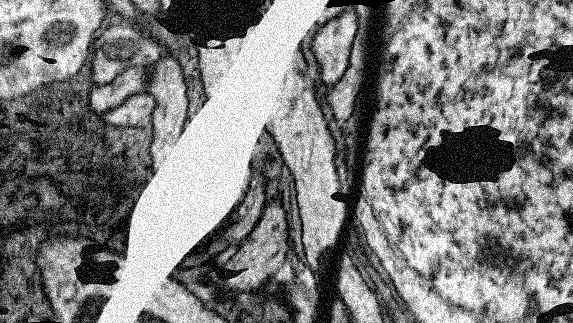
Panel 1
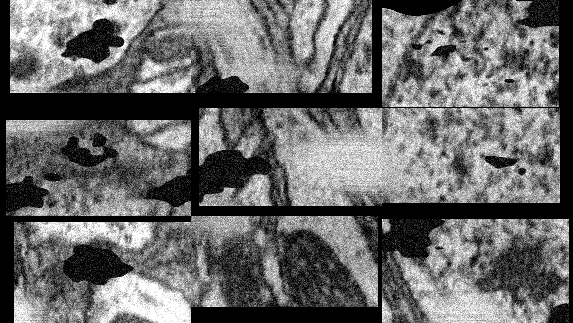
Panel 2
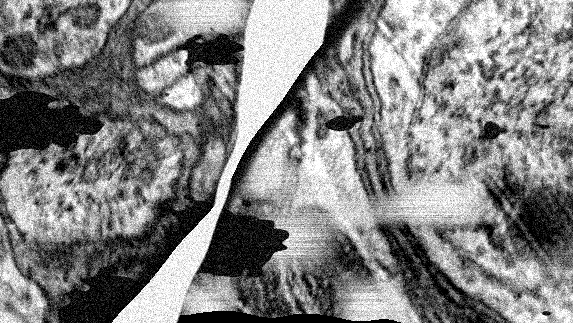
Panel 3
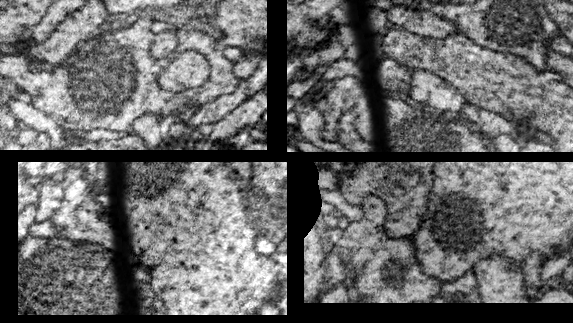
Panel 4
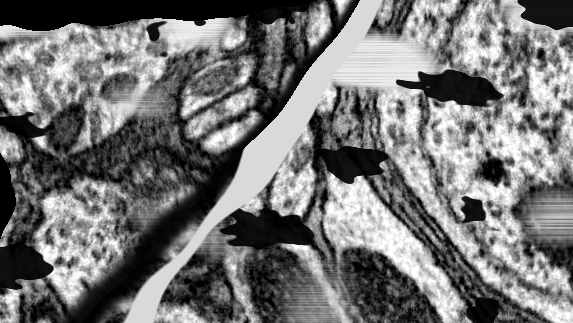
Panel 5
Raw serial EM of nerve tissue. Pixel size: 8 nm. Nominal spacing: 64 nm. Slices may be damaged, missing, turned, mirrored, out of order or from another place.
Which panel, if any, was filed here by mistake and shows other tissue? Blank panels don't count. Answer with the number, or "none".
4

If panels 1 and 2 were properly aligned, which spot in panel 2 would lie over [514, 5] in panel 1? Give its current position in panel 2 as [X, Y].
[516, 13]

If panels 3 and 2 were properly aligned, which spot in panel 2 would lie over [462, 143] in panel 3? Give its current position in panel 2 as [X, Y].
[437, 167]

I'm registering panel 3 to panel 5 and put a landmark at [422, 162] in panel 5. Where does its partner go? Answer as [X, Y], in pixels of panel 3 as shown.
[409, 141]

